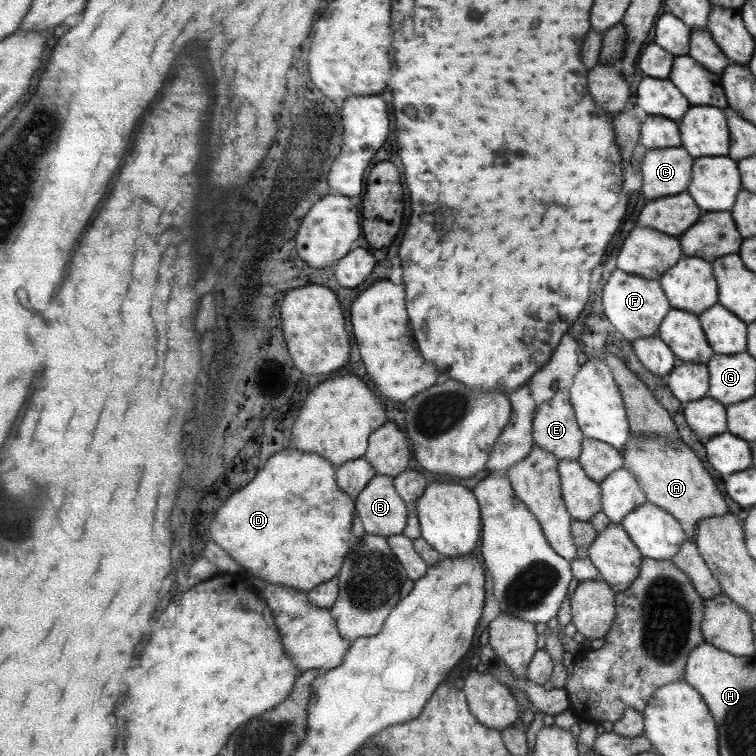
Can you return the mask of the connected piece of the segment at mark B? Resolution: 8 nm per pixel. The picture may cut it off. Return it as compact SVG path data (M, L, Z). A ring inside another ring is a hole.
M390 475L376 476L356 498L355 508L366 533L387 538L392 535L403 534L410 510L407 507L407 502L404 502L402 496L395 489L394 480L395 478Z

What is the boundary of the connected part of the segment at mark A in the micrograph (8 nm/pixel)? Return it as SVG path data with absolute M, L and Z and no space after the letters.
M660 437L628 438L628 446L622 451L623 466L635 474L640 486L646 492L647 501L669 511L683 525L687 540L697 536L697 526L703 518L727 516L728 504L722 492L716 488L714 478L700 461L692 448L680 441L664 441Z

